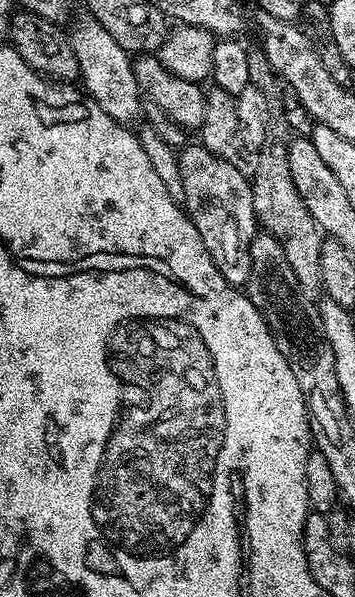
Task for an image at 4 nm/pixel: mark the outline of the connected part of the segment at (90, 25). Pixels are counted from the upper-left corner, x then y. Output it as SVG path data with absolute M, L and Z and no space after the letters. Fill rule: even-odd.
M93 19L78 21L74 25L74 30L69 30L68 36L72 43L72 51L76 51L76 63L78 64L78 76L83 90L112 119L116 119L124 126L129 126L130 121L139 120L140 117L140 90L136 83L136 75L132 64L131 54L126 52L108 31L104 31L102 24Z

